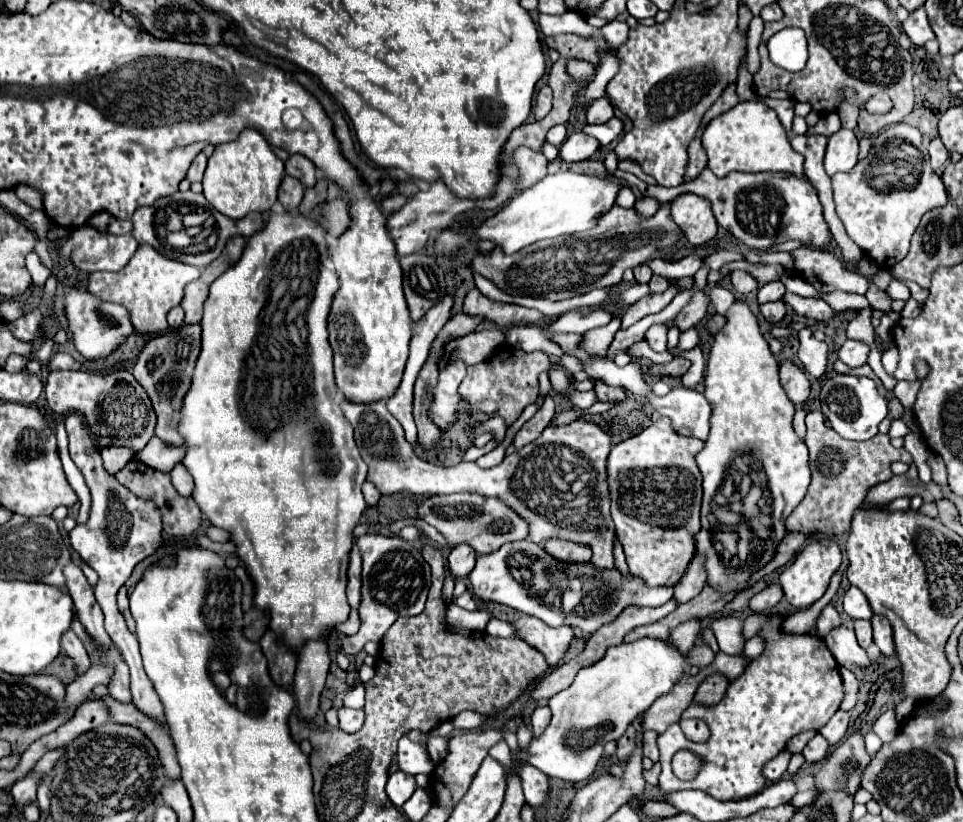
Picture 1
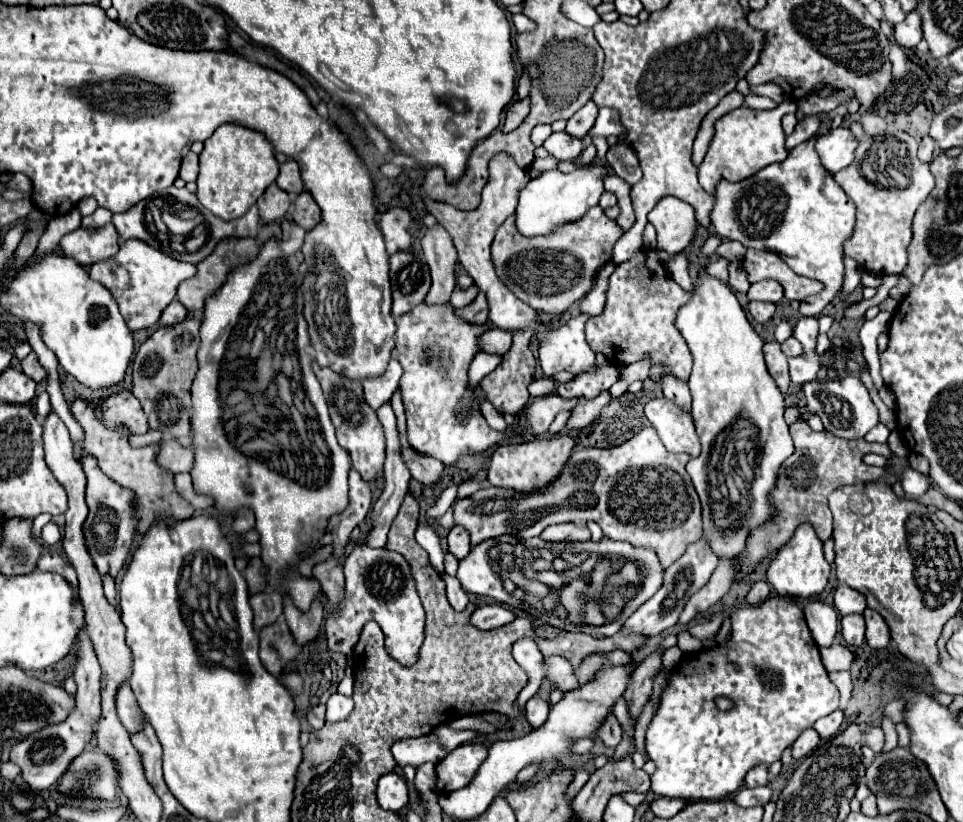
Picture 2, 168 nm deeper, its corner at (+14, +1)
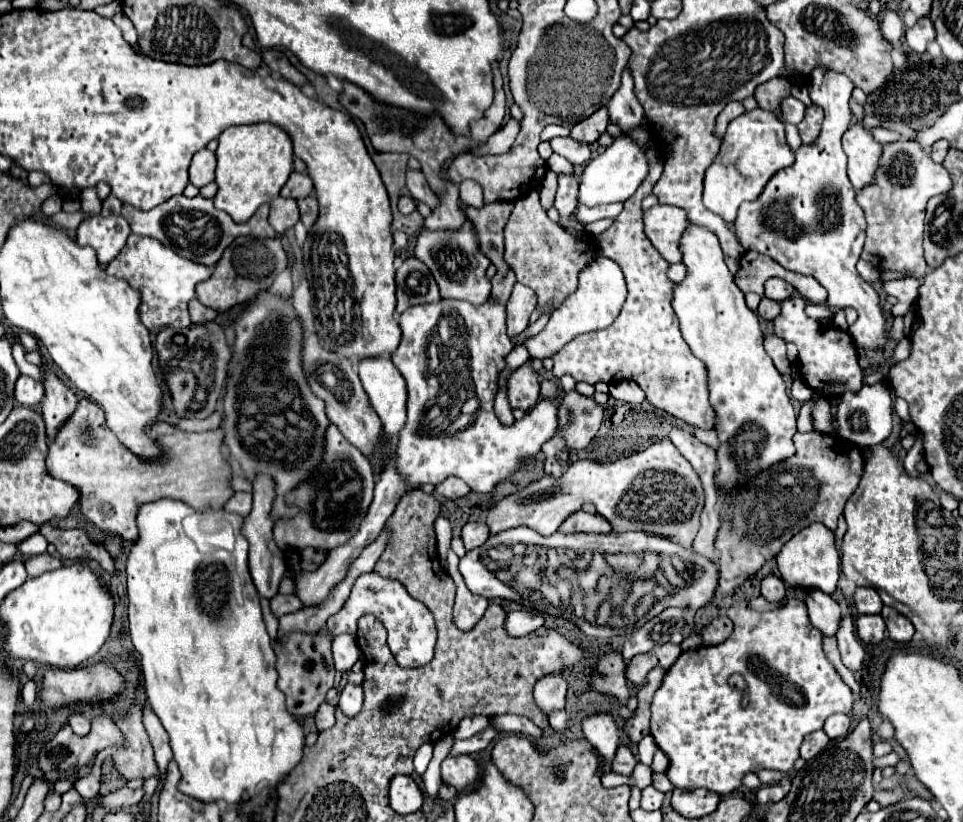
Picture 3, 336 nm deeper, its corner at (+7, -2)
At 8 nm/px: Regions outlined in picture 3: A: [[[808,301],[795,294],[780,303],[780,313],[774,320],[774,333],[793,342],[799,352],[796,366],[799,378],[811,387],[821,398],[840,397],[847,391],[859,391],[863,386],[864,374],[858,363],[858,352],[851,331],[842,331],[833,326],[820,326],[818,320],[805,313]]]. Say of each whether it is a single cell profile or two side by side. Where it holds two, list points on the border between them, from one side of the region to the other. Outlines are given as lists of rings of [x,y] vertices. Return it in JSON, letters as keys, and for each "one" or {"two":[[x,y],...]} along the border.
{"A":"one"}

